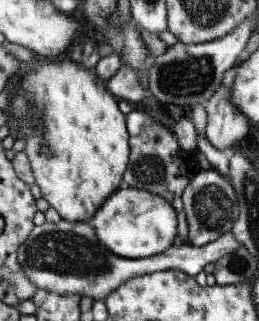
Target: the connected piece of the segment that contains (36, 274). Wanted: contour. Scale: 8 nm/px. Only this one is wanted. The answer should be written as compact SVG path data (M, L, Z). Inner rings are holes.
M59 220L57 224L34 226L25 241L17 248L17 263L22 268L24 276L33 283L35 290L43 289L57 295L73 295L104 299L115 291L122 283L137 276L150 272L176 268L187 276L195 276L201 272L205 264L214 263L221 256L242 250L241 243L233 240L230 232L225 232L219 238L195 247L191 244L169 246L167 251L145 259L125 259L111 254L93 234L93 228L88 222L68 222Z

